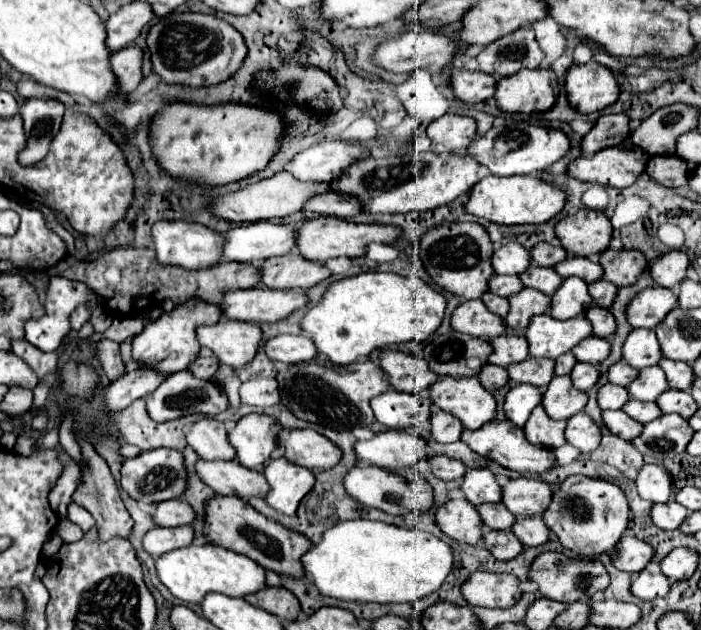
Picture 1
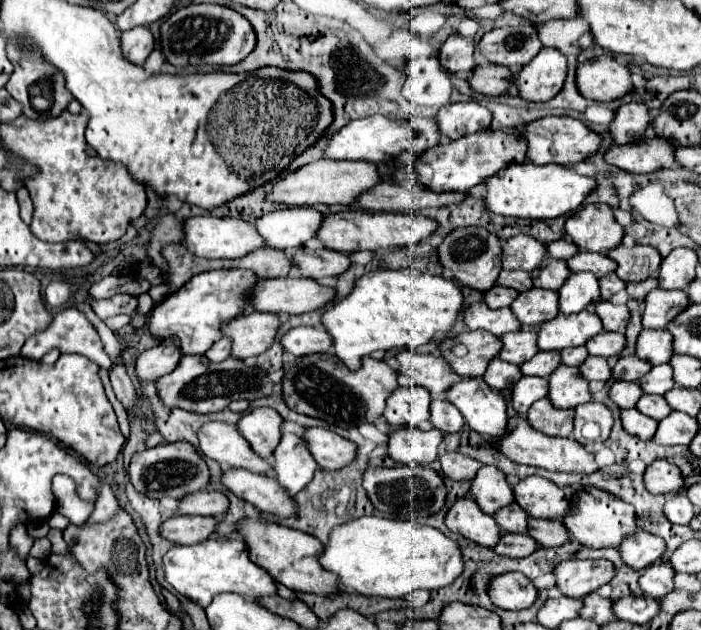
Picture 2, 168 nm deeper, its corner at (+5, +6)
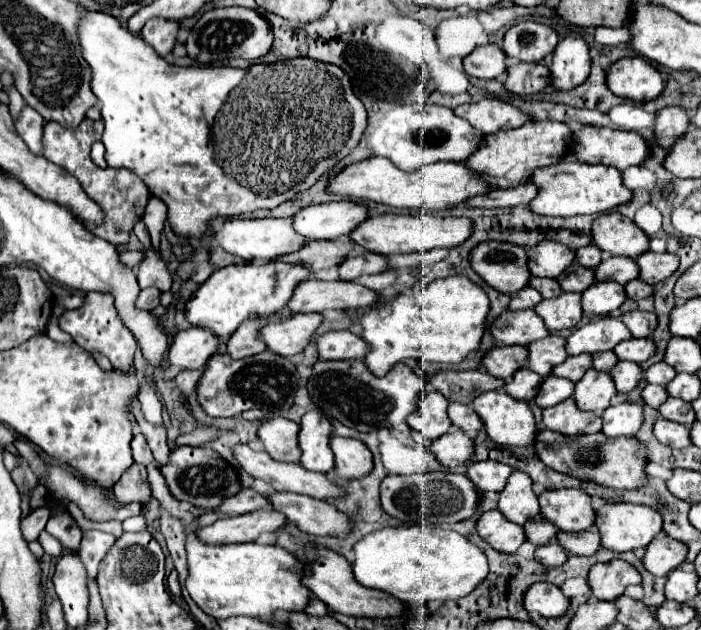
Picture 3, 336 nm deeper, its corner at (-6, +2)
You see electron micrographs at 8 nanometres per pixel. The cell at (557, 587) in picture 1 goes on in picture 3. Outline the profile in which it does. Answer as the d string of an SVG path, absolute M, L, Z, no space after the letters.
M622 559L596 563L588 573L588 585L592 589L592 595L602 601L616 601L628 585L638 585L640 581L640 573Z

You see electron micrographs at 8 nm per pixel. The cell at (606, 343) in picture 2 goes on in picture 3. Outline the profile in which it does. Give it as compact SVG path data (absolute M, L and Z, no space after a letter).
M628 339L622 341L620 345L616 345L614 353L622 359L622 361L634 361L634 363L644 363L648 361L654 353L656 353L656 345L654 341L648 339Z

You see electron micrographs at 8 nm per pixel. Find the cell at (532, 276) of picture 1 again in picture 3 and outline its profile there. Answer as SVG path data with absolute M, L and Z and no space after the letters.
M576 265L564 277L560 277L558 281L560 281L564 291L578 291L578 293L582 293L582 291L586 291L596 281L596 277L594 277L592 269Z

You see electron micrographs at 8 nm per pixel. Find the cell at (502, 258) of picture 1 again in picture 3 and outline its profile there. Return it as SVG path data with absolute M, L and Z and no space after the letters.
M542 241L528 249L528 267L534 277L560 277L570 265L574 265L576 253L558 241Z

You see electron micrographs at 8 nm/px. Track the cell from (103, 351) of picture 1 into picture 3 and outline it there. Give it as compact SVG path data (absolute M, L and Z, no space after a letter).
M140 415L136 417L142 433L146 435L148 439L148 445L154 453L154 459L158 465L166 465L168 463L168 455L170 455L170 447L168 447L168 437L166 437L166 429L164 427L154 427L154 425L148 425L148 421Z

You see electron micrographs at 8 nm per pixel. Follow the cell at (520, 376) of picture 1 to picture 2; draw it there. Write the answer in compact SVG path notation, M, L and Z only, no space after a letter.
M539 351L537 355L533 355L533 359L525 361L523 365L519 365L521 373L523 375L537 375L537 377L549 377L561 363L561 357L559 357L559 351L553 351L553 353L545 353L545 351Z

